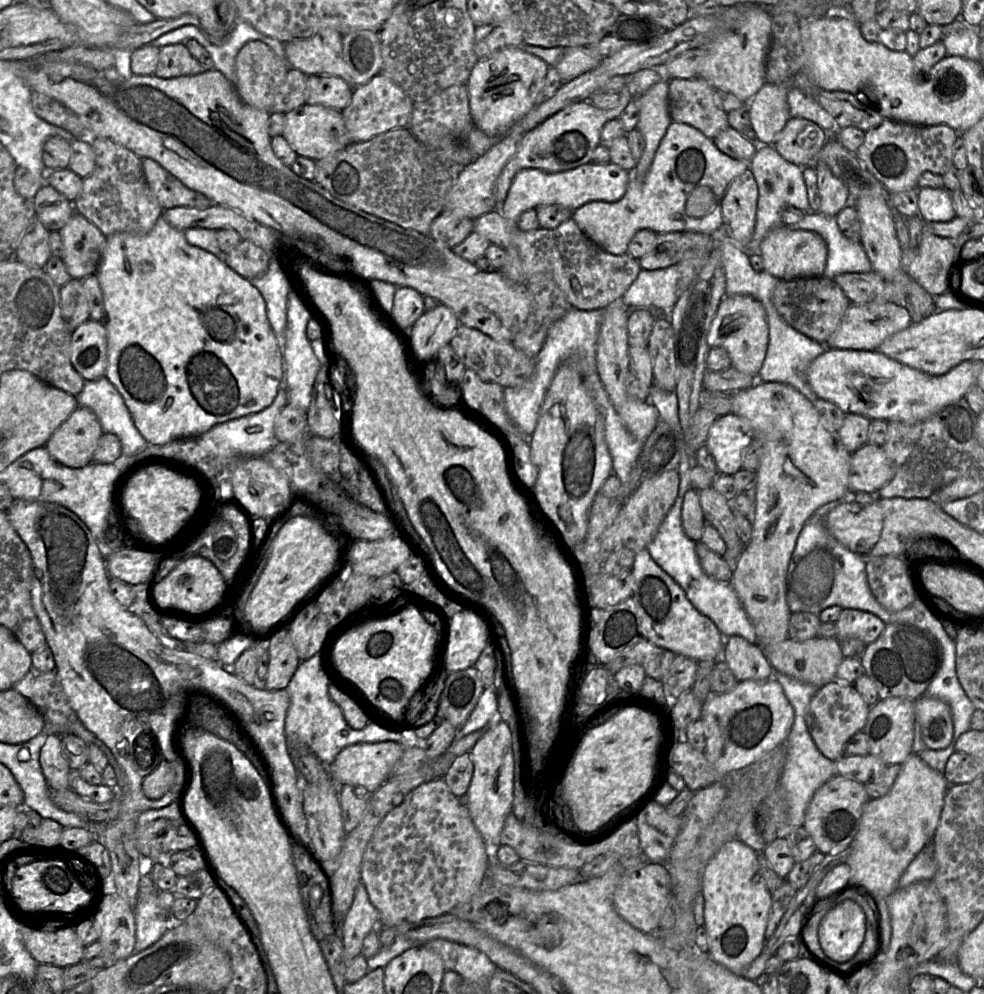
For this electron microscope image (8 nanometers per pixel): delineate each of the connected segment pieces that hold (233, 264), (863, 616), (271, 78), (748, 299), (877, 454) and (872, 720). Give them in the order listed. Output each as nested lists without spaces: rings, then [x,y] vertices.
[[[242,240],[222,257],[227,266],[245,279],[260,277],[269,267],[267,252],[248,240]]]
[[[843,609],[835,624],[836,639],[857,638],[866,645],[875,642],[886,626],[876,615],[855,609]]]
[[[253,40],[240,49],[236,56],[235,67],[236,83],[234,86],[241,100],[252,108],[271,112],[276,94],[290,69],[286,55],[284,61],[267,44],[259,40]]]
[[[747,294],[726,295],[711,322],[707,343],[709,348],[724,348],[731,358],[731,367],[759,377],[769,343],[768,319],[763,304]]]
[[[866,443],[851,457],[849,491],[879,492],[892,479],[892,464],[882,446]]]
[[[887,698],[879,700],[869,710],[862,732],[866,735],[869,754],[879,757],[887,766],[902,765],[913,753],[915,701],[906,698]]]

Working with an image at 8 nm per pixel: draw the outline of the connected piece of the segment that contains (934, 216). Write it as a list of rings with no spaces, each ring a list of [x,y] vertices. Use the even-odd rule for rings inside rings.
[[[918,188],[919,216],[924,222],[946,222],[956,217],[955,208],[946,188]]]

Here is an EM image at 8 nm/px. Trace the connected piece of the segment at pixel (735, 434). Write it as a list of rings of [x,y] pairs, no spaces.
[[[735,413],[715,420],[706,445],[715,459],[719,474],[734,475],[743,469],[743,458],[752,440],[750,424]]]

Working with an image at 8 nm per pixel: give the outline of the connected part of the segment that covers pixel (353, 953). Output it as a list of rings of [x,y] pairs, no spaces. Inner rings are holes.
[[[362,882],[359,883],[355,897],[353,899],[352,905],[349,908],[348,912],[344,916],[343,923],[343,946],[344,946],[344,957],[346,960],[346,969],[347,963],[350,963],[355,957],[361,954],[361,949],[363,945],[363,940],[366,935],[374,929],[379,929],[380,925],[380,915],[378,910],[371,903],[367,890]]]

